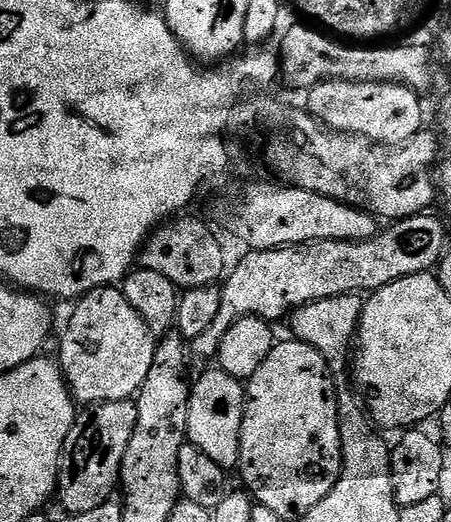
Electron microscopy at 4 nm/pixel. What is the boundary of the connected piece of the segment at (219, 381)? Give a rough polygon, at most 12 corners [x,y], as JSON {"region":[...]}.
{"region":[[212,367],[189,391],[188,444],[241,464],[245,385]]}

